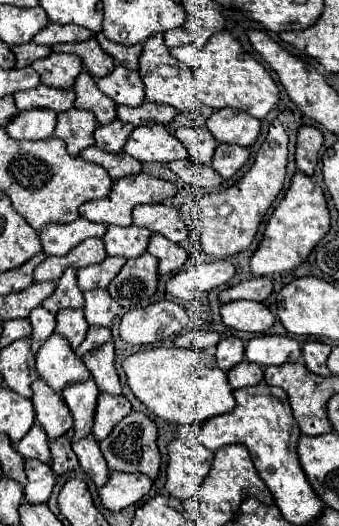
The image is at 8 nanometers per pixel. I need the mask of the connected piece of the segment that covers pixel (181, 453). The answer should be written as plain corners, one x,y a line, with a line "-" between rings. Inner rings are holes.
172,440
168,444
168,458
166,490
168,494
184,502
196,494
202,480
210,472
214,452
202,444

